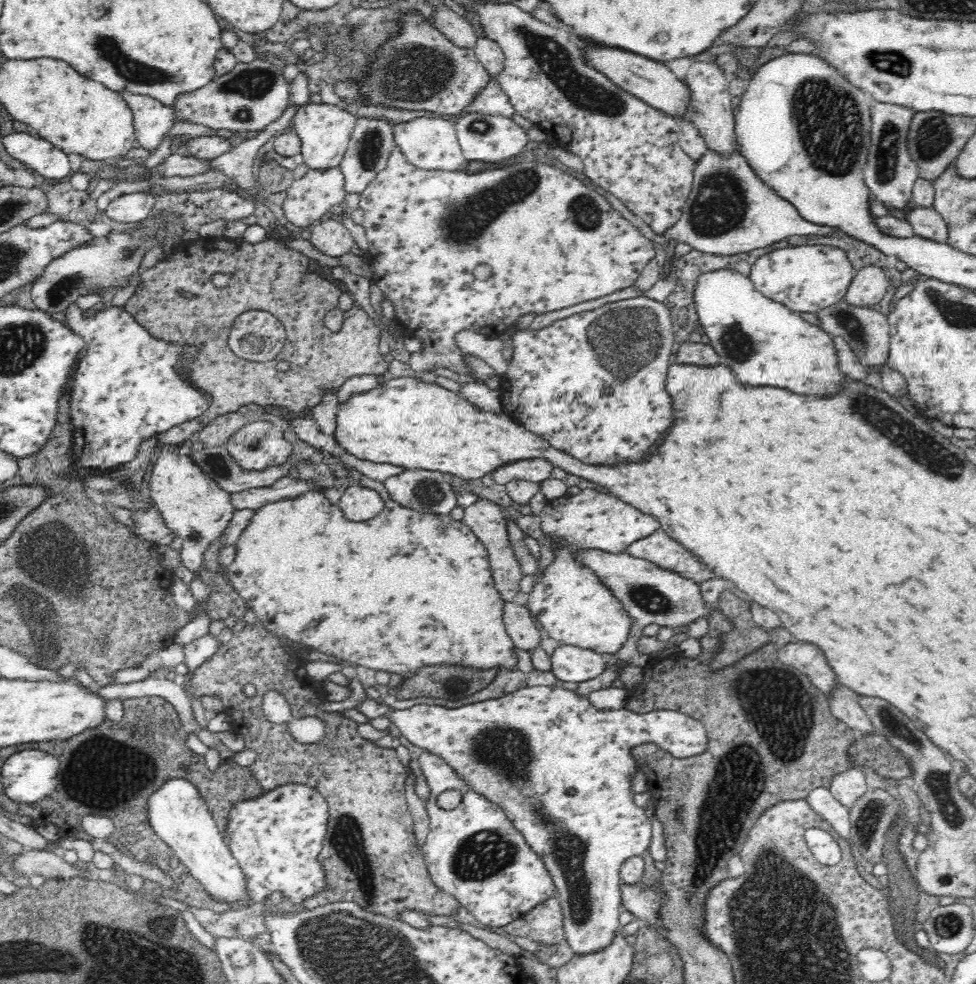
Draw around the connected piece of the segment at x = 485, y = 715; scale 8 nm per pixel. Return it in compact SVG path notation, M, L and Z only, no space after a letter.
M533 686L532 688L524 688L516 692L507 694L502 698L486 699L482 702L467 704L464 706L454 707L449 706L430 706L428 703L418 703L416 706L406 710L396 710L387 705L377 704L374 700L366 699L359 705L358 710L364 712L368 718L374 718L382 713L388 713L392 717L392 722L396 724L401 733L412 744L421 747L424 750L432 751L446 759L455 770L458 770L475 786L476 790L480 790L490 799L493 799L499 806L504 808L504 811L509 816L514 825L518 826L532 847L543 857L546 858L546 865L549 866L550 873L554 875L556 881L557 894L560 899L560 904L563 908L563 916L565 917L565 933L566 940L570 943L575 953L585 953L598 950L600 947L606 946L612 938L614 930L620 926L620 914L623 910L622 902L622 886L621 870L626 862L632 861L634 858L642 858L652 844L652 825L651 818L648 818L648 812L636 804L636 792L634 788L634 776L637 771L640 771L640 763L634 757L633 750L640 747L657 747L664 748L670 751L676 757L689 757L695 754L700 754L707 743L707 732L705 726L684 714L670 710L658 710L648 714L640 714L633 712L628 708L609 709L599 707L590 701L590 697L585 694L580 694L575 690L568 690L561 686Z

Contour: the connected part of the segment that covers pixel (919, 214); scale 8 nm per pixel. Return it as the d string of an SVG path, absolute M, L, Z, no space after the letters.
M912 208L903 218L914 227L914 232L920 238L941 244L948 244L950 242L950 227L935 208Z

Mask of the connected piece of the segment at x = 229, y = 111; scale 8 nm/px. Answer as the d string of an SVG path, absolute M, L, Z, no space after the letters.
M258 58L250 64L238 63L232 72L220 77L214 76L210 82L196 90L177 94L171 104L174 111L173 124L188 122L226 132L262 130L286 112L289 92L289 84L284 80L281 67Z

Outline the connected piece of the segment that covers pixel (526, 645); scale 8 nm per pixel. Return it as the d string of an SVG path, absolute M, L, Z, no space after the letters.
M506 602L506 627L516 646L528 654L534 654L538 648L542 648L542 632L532 617L530 609L524 606L524 602L516 605Z

